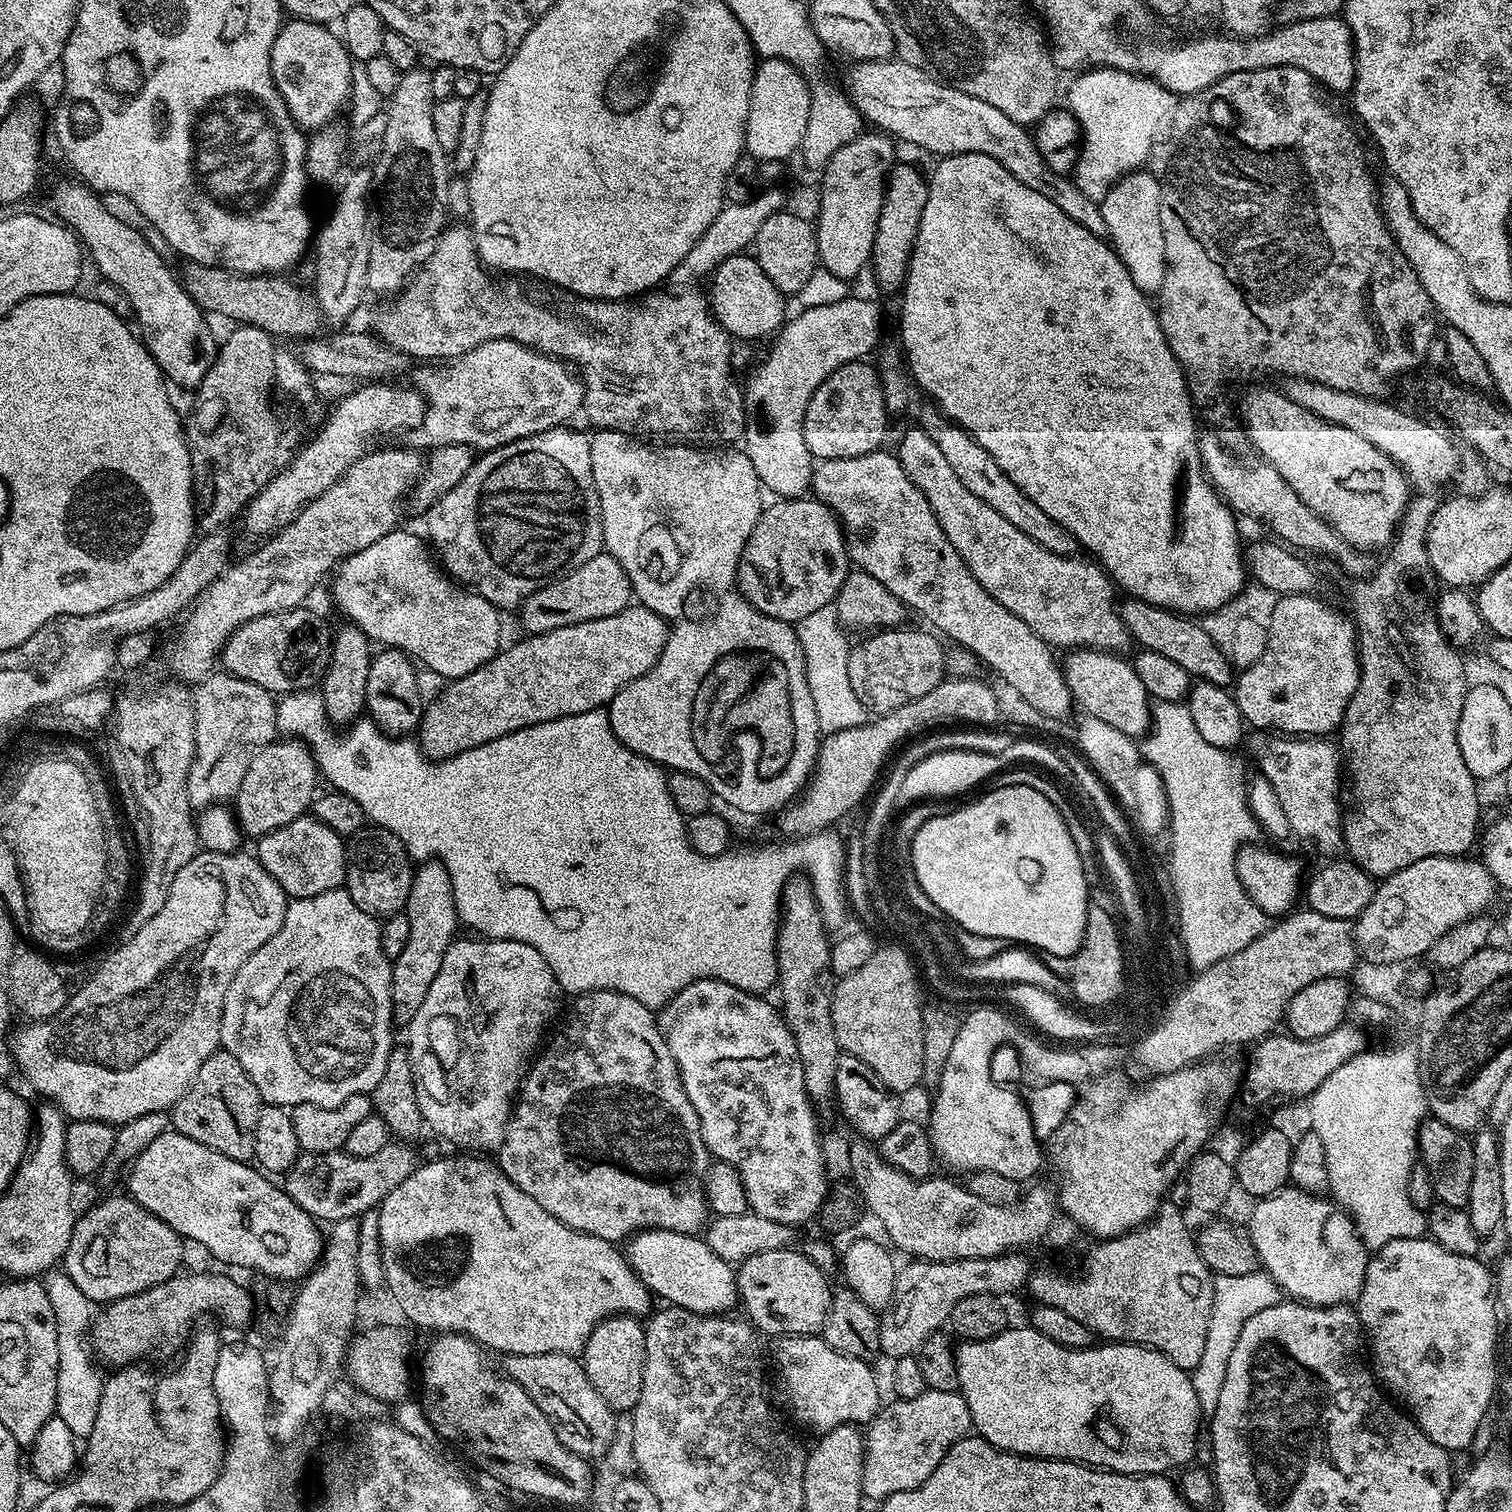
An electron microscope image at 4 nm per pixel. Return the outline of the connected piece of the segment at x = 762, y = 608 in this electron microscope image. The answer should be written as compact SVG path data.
M780 498L772 503L761 512L742 550L736 583L744 597L762 614L794 626L802 618L814 614L814 610L827 608L835 601L850 571L848 543L844 540L840 520L822 501L815 498Z

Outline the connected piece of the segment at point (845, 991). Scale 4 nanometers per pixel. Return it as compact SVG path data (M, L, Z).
M877 947L874 958L870 958L866 966L854 970L854 974L839 977L832 990L834 1038L838 1038L841 1053L862 1058L862 1062L866 1062L866 1066L870 1066L870 1070L882 1078L884 1085L897 1094L908 1092L915 1084L919 1085L923 1081L920 1074L922 1035L916 1001L916 987L921 981L916 976L918 968L913 957L903 947L900 948Z

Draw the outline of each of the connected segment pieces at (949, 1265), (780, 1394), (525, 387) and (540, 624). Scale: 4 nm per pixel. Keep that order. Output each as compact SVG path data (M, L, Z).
M1020 1250L1004 1252L990 1258L966 1258L965 1260L925 1260L913 1259L899 1269L894 1282L892 1300L879 1313L880 1329L878 1342L880 1351L886 1357L910 1356L949 1323L954 1306L970 1294L990 1294L1007 1297L1007 1292L1016 1292L1025 1287L1030 1275L1028 1260Z
M819 1335L815 1336L781 1336L775 1341L776 1344L776 1392L774 1388L774 1396L784 1403L784 1408L801 1424L804 1428L813 1428L816 1434L823 1434L834 1430L843 1424L855 1424L857 1426L867 1425L874 1419L877 1412L882 1407L882 1399L880 1400L880 1384L876 1381L876 1376L872 1373L873 1365L867 1360L859 1360L858 1358L850 1358L846 1354L842 1354L838 1350L834 1350Z
M487 340L451 362L417 368L420 369L413 374L411 383L424 395L426 405L424 420L414 432L415 447L420 450L431 450L439 444L465 444L473 450L500 448L503 444L567 425L571 421L568 419L575 412L579 413L584 403L584 381L565 361L513 340Z
M600 551L590 562L582 562L570 574L542 586L534 594L530 594L518 609L520 624L528 634L558 630L562 626L574 626L578 622L590 622L594 618L610 618L610 614L618 614L633 603L632 583L622 570L618 558L610 553Z

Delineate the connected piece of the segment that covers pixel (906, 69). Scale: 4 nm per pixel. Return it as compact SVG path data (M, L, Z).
M889 58L886 60L862 60L851 65L853 68L848 72L848 88L846 95L852 105L860 112L869 125L875 126L879 131L895 138L897 141L905 140L916 148L925 148L933 152L933 157L943 158L954 154L990 154L994 162L1002 162L1022 186L1030 186L1030 190L1038 190L1045 198L1050 198L1066 218L1074 218L1078 226L1084 226L1095 236L1103 237L1106 233L1106 222L1100 213L1100 205L1095 200L1086 198L1082 190L1078 190L1075 179L1067 175L1050 170L1046 162L1036 149L1035 141L1025 125L1014 122L1014 118L1006 118L1002 110L990 106L990 102L982 102L982 98L974 98L970 94L962 94L962 90L950 88L940 80L928 76L922 70L910 66L905 60Z

